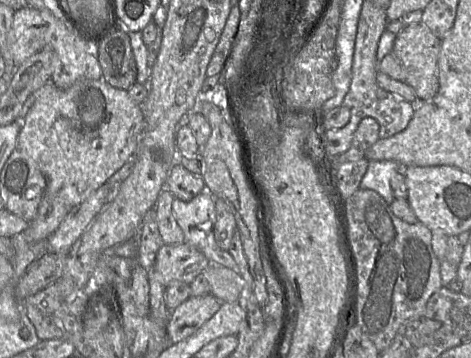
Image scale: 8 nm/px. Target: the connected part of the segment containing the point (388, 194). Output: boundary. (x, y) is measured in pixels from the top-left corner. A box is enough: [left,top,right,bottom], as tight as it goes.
[360,160,401,205]

